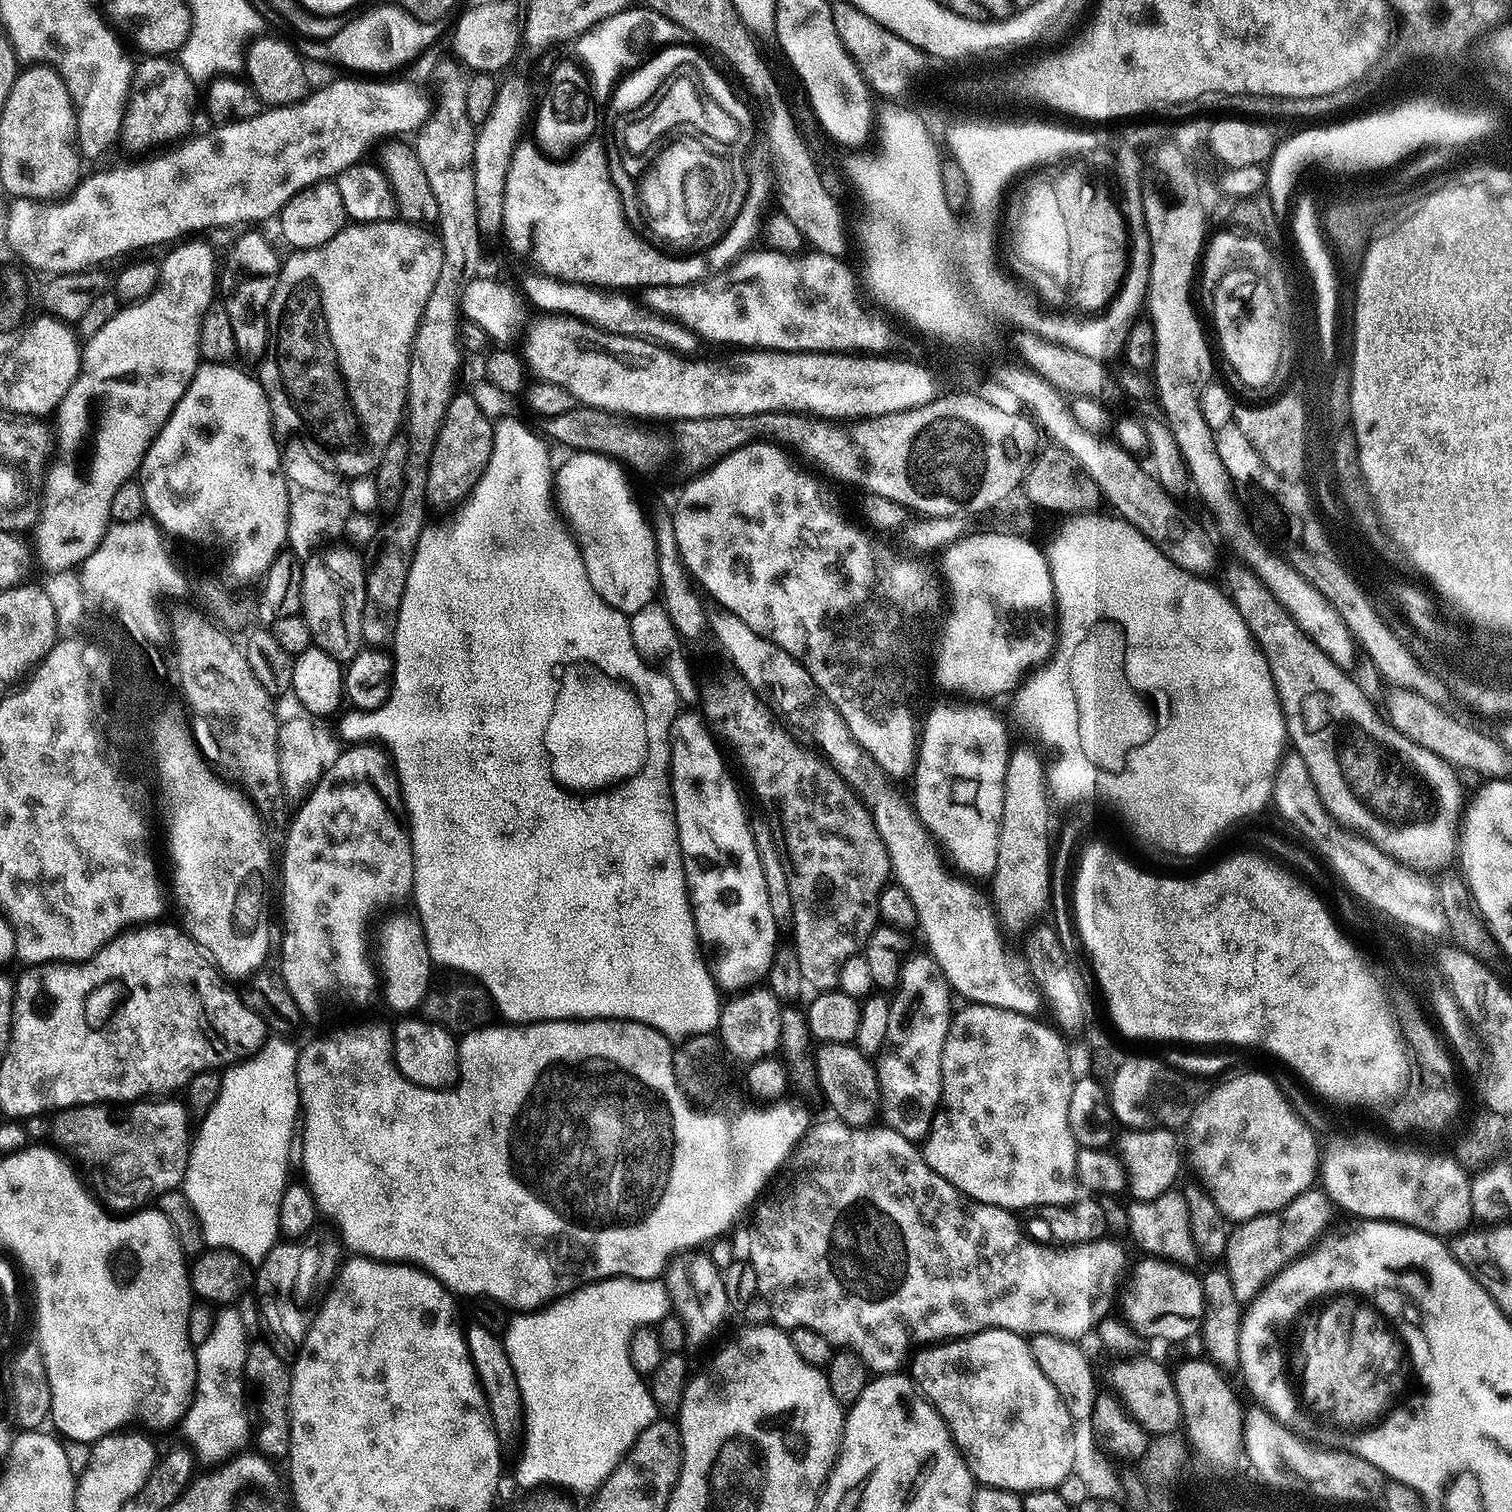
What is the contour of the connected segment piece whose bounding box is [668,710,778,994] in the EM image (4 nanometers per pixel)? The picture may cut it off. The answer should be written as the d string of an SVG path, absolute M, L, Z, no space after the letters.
M677 711L670 726L668 741L672 801L676 811L678 842L684 859L688 902L692 906L696 936L700 939L701 949L706 953L708 970L713 980L725 993L736 994L759 985L767 977L778 947L778 929L774 914L770 914L770 898L766 898L766 878L762 878L762 862L758 858L758 850L752 837L753 829L748 828L744 800L736 790L736 784L732 781L727 766L724 765L725 753L712 729L708 727L708 721L699 711Z

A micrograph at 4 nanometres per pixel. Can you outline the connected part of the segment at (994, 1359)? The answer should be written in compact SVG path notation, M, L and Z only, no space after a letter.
M991 1328L973 1336L961 1336L958 1340L950 1340L921 1347L911 1357L910 1368L911 1364L911 1379L914 1381L920 1395L935 1408L936 1413L944 1420L944 1425L948 1428L948 1433L952 1436L952 1440L955 1442L957 1448L960 1449L960 1455L963 1456L964 1461L968 1464L968 1469L972 1472L973 1481L977 1485L986 1488L1005 1488L1011 1492L1023 1494L1033 1492L1034 1490L1042 1490L1043 1488L1059 1489L1063 1480L1072 1474L1071 1458L1074 1453L1072 1449L1072 1415L1070 1414L1070 1410L1066 1410L1066 1402L1062 1402L1058 1390L1054 1390L1050 1378L1046 1378L1046 1374L1042 1374L1038 1362L1034 1362L1031 1343L1025 1337L1014 1334L1010 1330Z

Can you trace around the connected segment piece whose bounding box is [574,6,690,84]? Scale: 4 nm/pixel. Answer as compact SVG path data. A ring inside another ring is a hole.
M629 6L577 36L574 41L574 52L584 52L584 48L592 48L592 52L588 52L588 65L586 65L590 73L590 83L608 84L612 76L619 76L616 73L616 64L628 64L635 70L640 67L642 58L647 57L653 49L684 46L689 40L688 32L682 30L678 22L670 22L670 18L658 14L647 6L641 8Z

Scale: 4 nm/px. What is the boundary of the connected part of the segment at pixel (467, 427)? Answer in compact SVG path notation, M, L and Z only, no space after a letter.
M456 394L452 399L456 404L451 401L448 404L430 458L428 502L433 509L448 508L451 504L456 506L467 500L472 495L472 487L486 470L486 462L490 462L493 421L484 417L484 412L474 397Z

